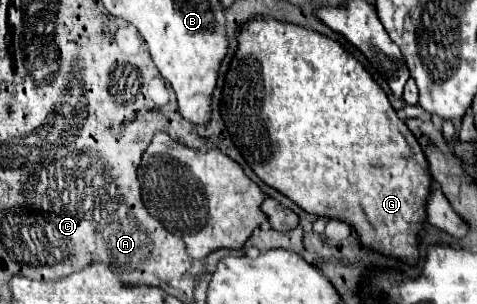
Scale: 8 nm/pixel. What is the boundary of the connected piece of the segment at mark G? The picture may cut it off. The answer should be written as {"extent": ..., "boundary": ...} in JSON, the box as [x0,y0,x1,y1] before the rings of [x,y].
{"extent":[221,18,433,264],"boundary":[[[255,18],[255,20],[247,22],[245,26],[241,26],[237,40],[239,40],[239,50],[237,50],[237,54],[227,70],[227,76],[225,76],[221,114],[225,118],[225,126],[235,142],[235,146],[239,148],[239,152],[247,160],[247,164],[253,168],[253,172],[267,186],[285,194],[289,200],[293,200],[305,212],[325,216],[325,218],[337,218],[345,224],[349,224],[359,234],[359,240],[363,246],[367,246],[383,256],[393,256],[401,262],[417,264],[417,260],[419,260],[419,250],[417,250],[419,232],[423,230],[423,224],[427,218],[425,206],[427,206],[427,196],[431,194],[433,178],[429,174],[427,158],[425,158],[421,146],[417,148],[417,140],[405,124],[403,124],[403,132],[401,132],[401,120],[399,120],[397,112],[393,110],[393,106],[389,104],[385,92],[379,88],[379,84],[369,76],[369,72],[341,44],[337,44],[335,40],[331,40],[315,30],[307,30],[307,28],[293,26],[293,24],[283,24],[273,18]]]}

